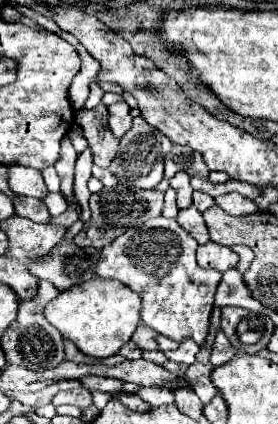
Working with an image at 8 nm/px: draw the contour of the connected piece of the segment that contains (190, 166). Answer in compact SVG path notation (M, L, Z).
M173 145L169 155L165 157L165 177L155 189L159 189L161 193L167 191L169 179L177 171L191 173L191 177L209 177L209 167L201 159L201 155L197 155L197 151L193 151L191 147L185 147L185 145Z

